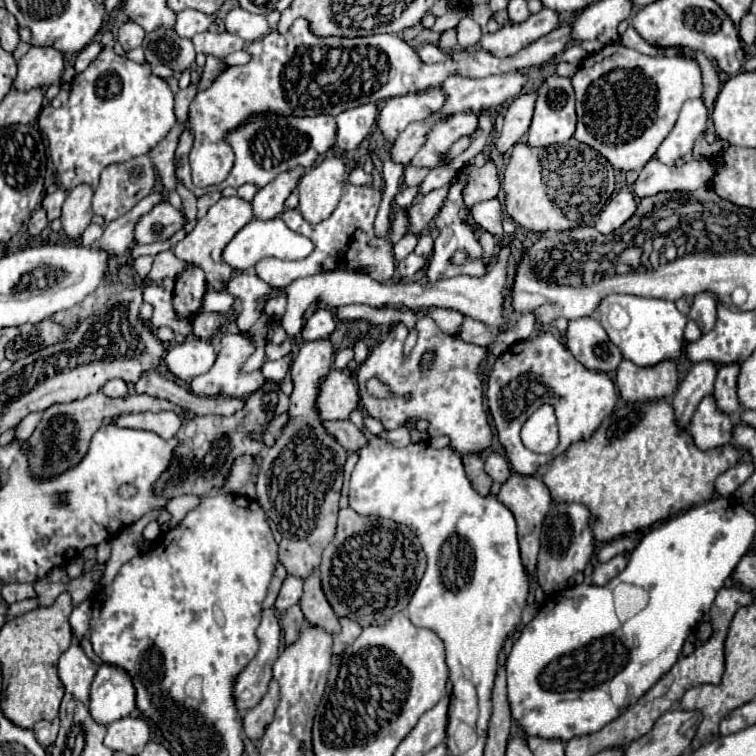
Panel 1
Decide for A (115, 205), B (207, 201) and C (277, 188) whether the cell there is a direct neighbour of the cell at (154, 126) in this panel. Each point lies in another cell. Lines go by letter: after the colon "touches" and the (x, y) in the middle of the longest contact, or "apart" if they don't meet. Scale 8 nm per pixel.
A: touches (117, 162)
B: apart
C: apart

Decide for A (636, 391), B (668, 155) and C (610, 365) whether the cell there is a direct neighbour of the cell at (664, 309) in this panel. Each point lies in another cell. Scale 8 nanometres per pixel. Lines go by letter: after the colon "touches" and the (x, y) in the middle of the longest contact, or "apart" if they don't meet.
A: touches (646, 366)
B: apart
C: touches (608, 335)

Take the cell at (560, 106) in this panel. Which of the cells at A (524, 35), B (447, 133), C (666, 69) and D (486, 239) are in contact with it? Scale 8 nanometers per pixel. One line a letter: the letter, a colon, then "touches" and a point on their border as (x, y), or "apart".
A: apart
B: apart
C: touches (575, 106)
D: apart

